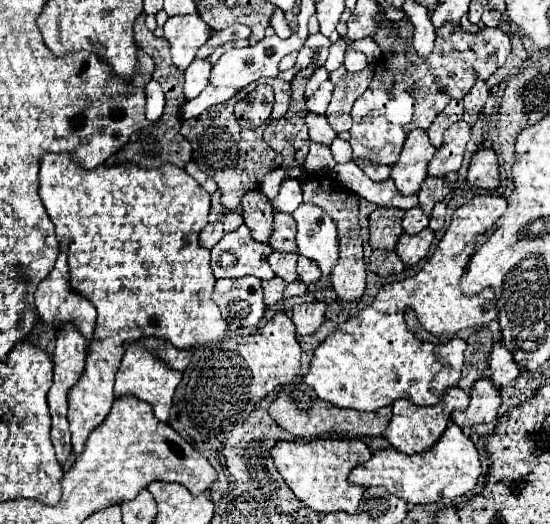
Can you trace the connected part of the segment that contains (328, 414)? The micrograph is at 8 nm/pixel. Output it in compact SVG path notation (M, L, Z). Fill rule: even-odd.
M292 382L292 384L286 384L278 392L278 398L270 404L268 412L278 422L278 426L282 426L284 430L288 430L290 434L294 434L298 438L316 438L322 434L382 436L382 432L386 430L386 426L390 422L392 406L384 406L376 412L358 412L358 410L350 410L350 408L338 408L338 406L330 406L324 400L320 400L314 394L314 390L310 386L306 386L304 382Z

